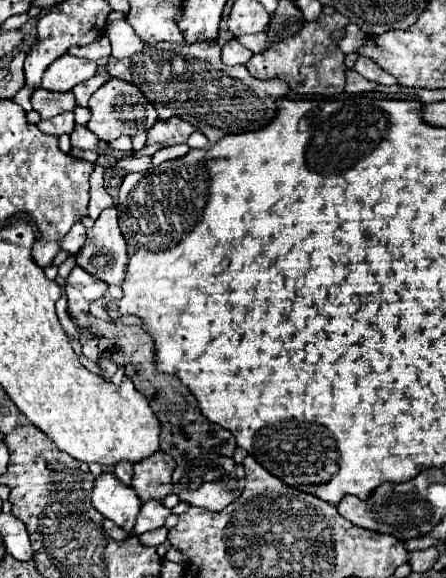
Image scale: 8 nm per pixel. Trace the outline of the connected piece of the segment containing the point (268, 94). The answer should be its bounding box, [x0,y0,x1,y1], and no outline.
[107,43,289,143]

